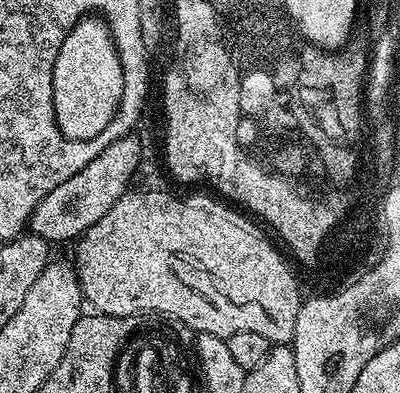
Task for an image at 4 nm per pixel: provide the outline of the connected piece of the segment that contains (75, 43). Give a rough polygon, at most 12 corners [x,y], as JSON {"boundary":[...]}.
{"boundary":[[86,17],[55,57],[65,135],[97,135],[123,97],[109,24]]}

